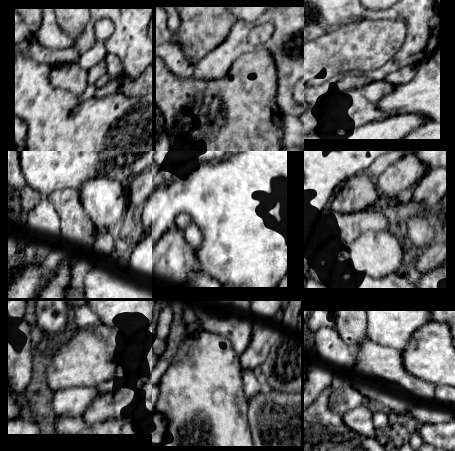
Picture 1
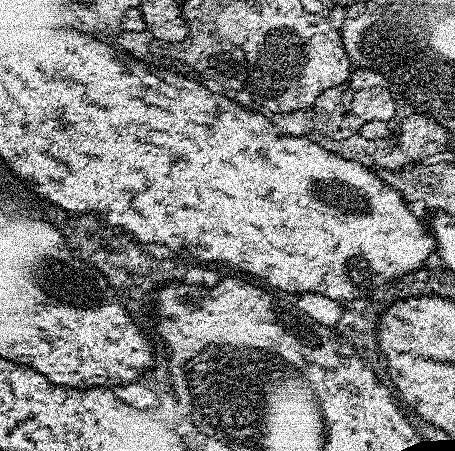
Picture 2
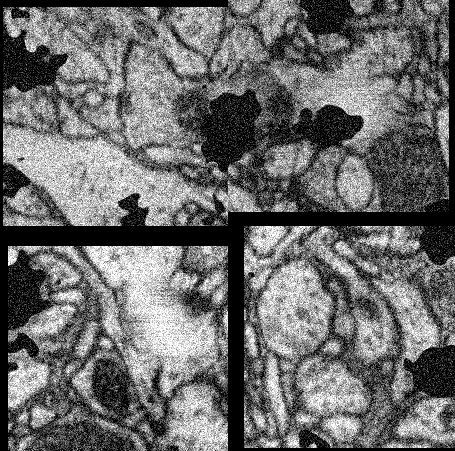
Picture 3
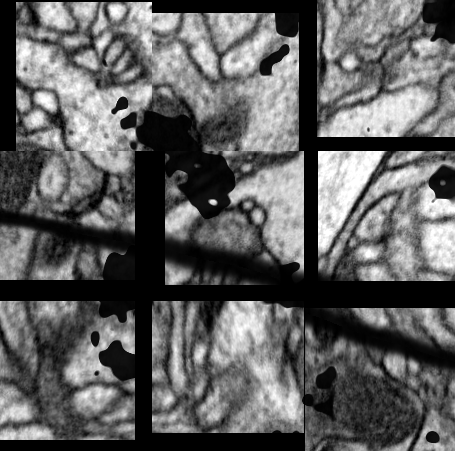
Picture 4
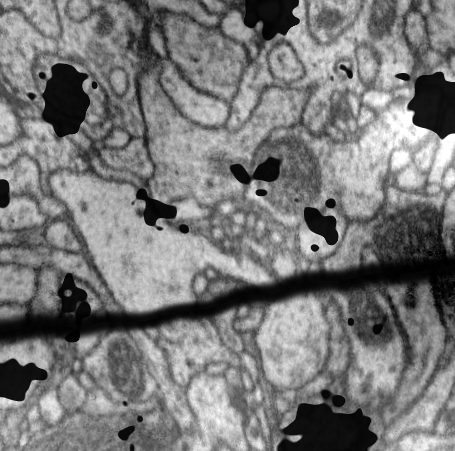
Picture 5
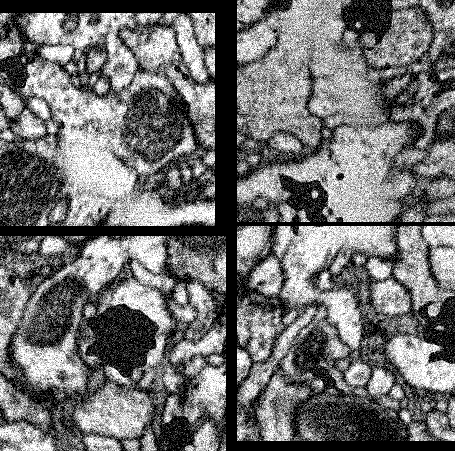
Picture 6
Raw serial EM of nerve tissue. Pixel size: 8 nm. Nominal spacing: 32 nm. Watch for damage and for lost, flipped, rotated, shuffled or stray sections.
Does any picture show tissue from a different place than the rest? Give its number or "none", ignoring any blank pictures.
2

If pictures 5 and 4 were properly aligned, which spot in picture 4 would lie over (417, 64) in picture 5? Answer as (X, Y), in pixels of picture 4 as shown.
(29, 9)

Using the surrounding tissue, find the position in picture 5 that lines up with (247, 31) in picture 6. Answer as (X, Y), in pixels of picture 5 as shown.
(196, 97)

